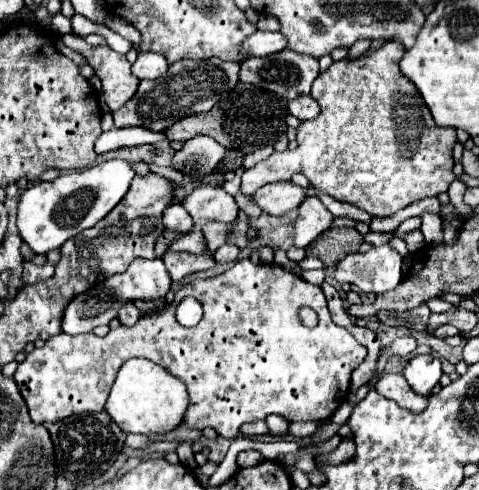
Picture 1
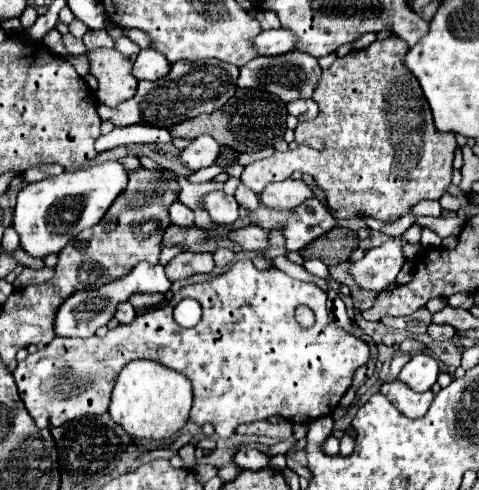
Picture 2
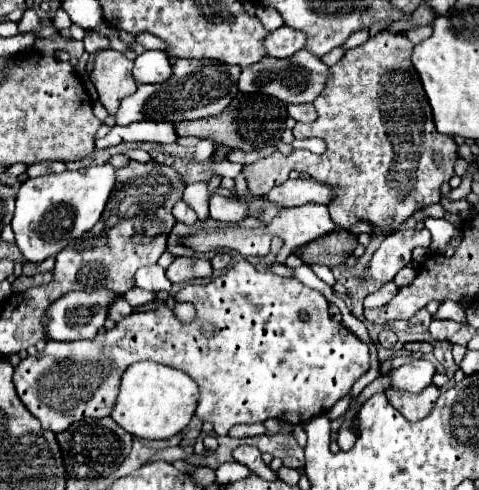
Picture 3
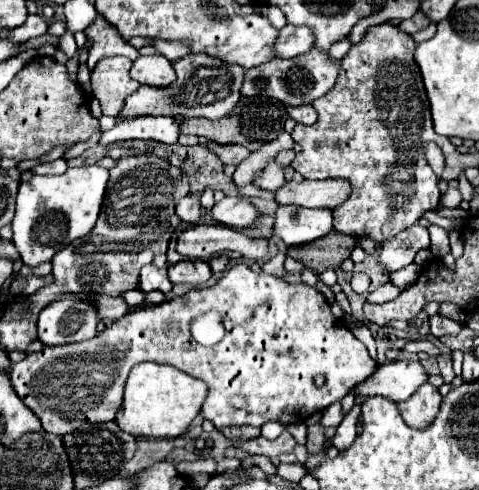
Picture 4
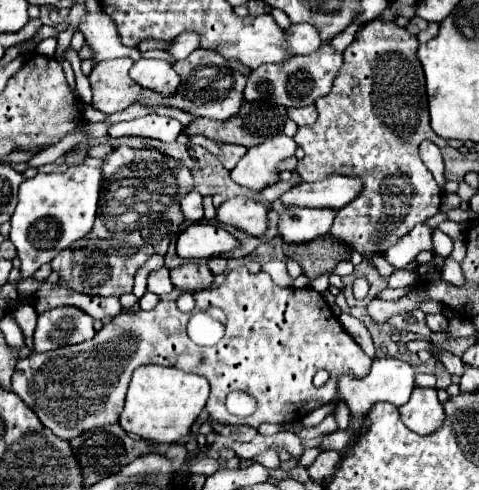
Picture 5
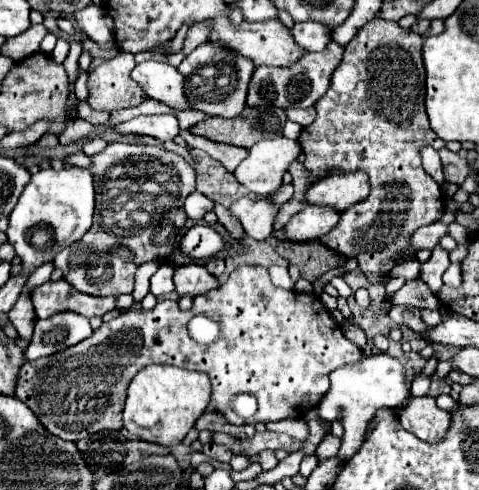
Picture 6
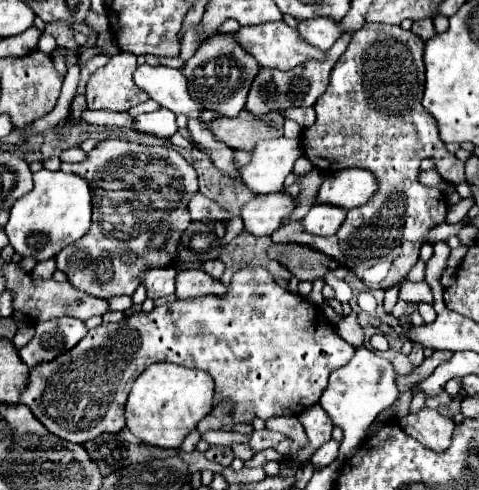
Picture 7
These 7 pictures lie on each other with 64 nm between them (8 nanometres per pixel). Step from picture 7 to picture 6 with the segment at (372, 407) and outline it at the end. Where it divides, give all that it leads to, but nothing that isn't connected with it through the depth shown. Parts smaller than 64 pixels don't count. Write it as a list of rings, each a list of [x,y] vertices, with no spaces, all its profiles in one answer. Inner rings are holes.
[[[388,354],[364,356],[364,360],[358,364],[338,368],[330,374],[330,382],[332,382],[332,386],[326,392],[326,396],[322,398],[322,402],[316,406],[316,412],[318,412],[318,418],[322,418],[322,420],[342,418],[344,436],[342,436],[342,448],[338,452],[340,460],[348,460],[352,454],[358,452],[360,444],[364,442],[366,426],[374,418],[376,408],[382,408],[382,406],[398,408],[410,396],[404,366],[400,364],[400,360],[396,360]]]

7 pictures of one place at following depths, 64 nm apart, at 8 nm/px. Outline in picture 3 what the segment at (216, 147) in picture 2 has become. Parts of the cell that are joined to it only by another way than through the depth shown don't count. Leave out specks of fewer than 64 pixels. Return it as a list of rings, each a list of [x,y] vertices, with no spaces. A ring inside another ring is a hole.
[[[202,138],[194,148],[192,148],[192,160],[210,160],[214,154],[214,142],[208,138]]]

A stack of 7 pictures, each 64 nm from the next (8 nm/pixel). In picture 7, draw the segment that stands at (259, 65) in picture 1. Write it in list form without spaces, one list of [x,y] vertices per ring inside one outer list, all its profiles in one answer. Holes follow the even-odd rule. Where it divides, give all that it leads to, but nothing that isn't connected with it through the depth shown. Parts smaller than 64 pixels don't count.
[[[342,36],[336,40],[336,44],[326,52],[324,60],[306,60],[304,64],[292,68],[292,70],[278,70],[278,68],[260,68],[256,80],[252,82],[252,88],[248,92],[248,100],[246,100],[246,110],[252,114],[264,114],[270,110],[280,110],[284,112],[286,108],[292,106],[300,106],[300,108],[308,108],[314,106],[314,102],[326,92],[328,82],[330,82],[330,72],[336,64],[336,60],[342,56],[342,52],[346,50],[350,38]]]

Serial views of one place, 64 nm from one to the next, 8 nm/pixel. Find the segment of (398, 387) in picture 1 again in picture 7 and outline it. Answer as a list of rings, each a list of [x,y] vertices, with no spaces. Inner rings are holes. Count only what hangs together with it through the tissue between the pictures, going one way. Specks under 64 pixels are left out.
[[[424,406],[418,412],[410,412],[400,420],[400,426],[406,434],[416,438],[426,448],[442,452],[450,444],[454,430],[454,418],[442,416],[438,410]]]

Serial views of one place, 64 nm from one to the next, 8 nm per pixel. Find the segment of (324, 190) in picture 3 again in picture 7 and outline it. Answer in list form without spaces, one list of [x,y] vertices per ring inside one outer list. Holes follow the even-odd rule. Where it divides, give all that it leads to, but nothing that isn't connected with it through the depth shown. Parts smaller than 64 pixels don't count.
[[[348,168],[328,174],[320,184],[316,202],[340,206],[344,210],[366,204],[376,192],[376,180],[372,172],[362,168]]]

